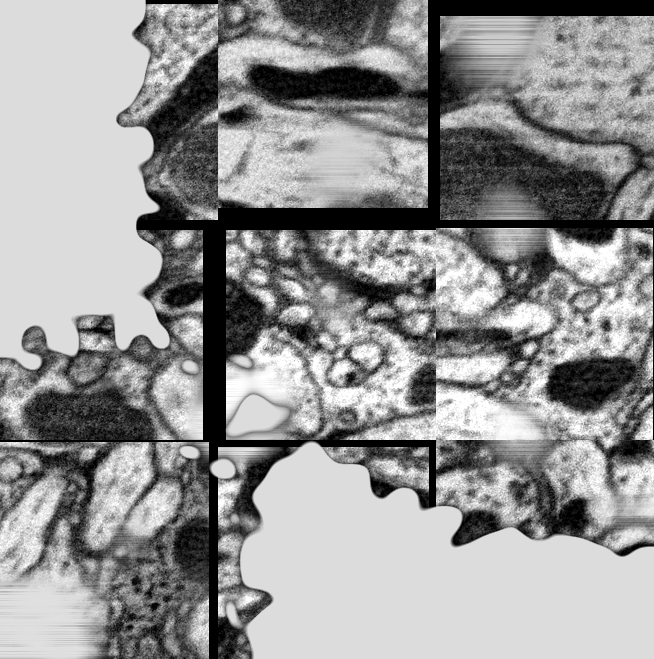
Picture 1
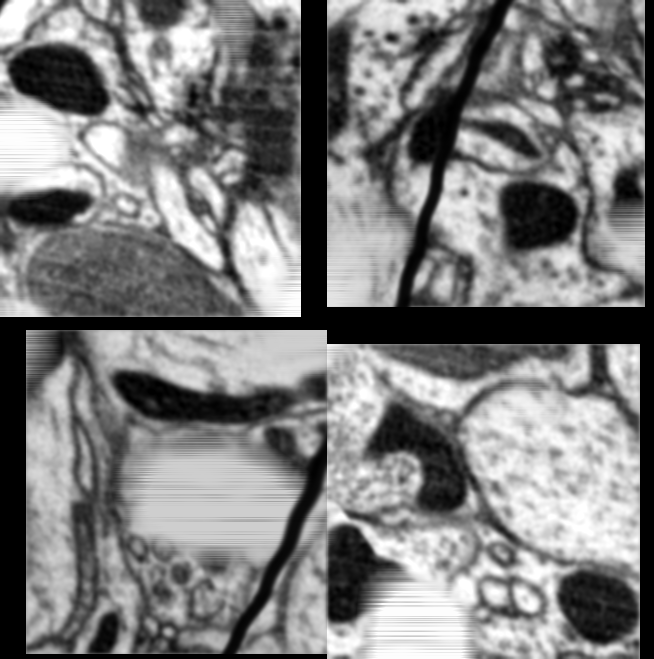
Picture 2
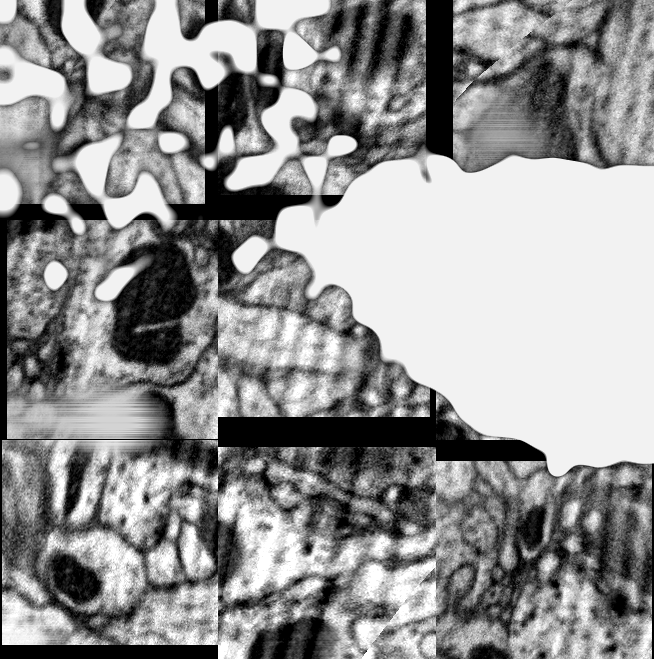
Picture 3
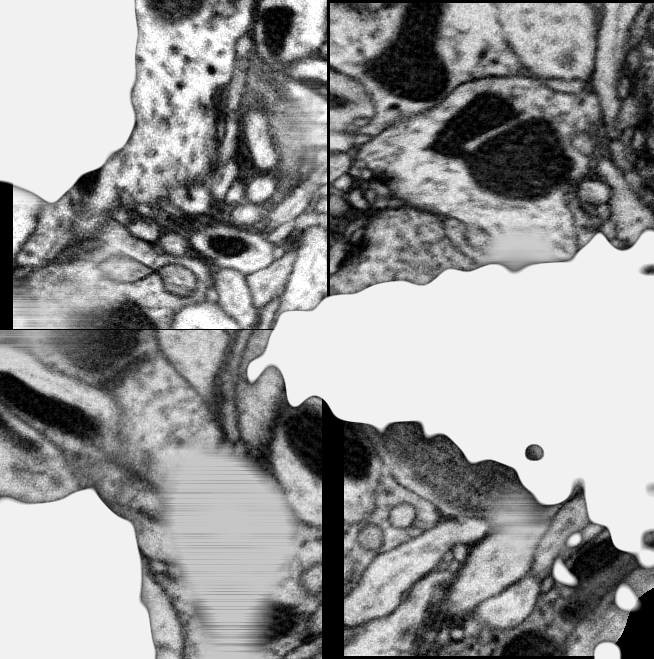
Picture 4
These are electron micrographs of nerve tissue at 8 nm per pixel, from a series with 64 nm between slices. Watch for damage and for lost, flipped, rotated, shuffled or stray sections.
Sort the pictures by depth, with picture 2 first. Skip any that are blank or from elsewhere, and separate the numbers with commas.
2, 3, 4, 1

